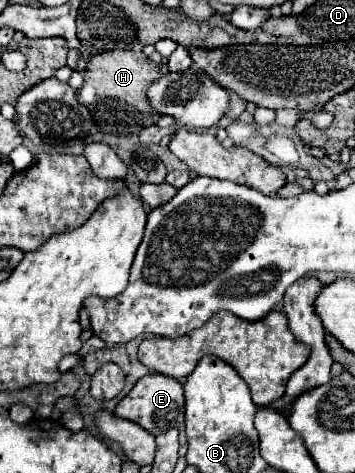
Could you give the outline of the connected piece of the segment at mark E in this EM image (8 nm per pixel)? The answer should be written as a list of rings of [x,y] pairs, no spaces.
[[[159,373],[145,375],[137,381],[137,385],[131,389],[131,393],[119,401],[115,415],[135,421],[137,425],[141,425],[143,429],[147,429],[153,435],[159,435],[167,429],[179,427],[179,425],[183,425],[183,417],[185,417],[183,383],[177,379],[171,379],[167,375],[159,375]]]

